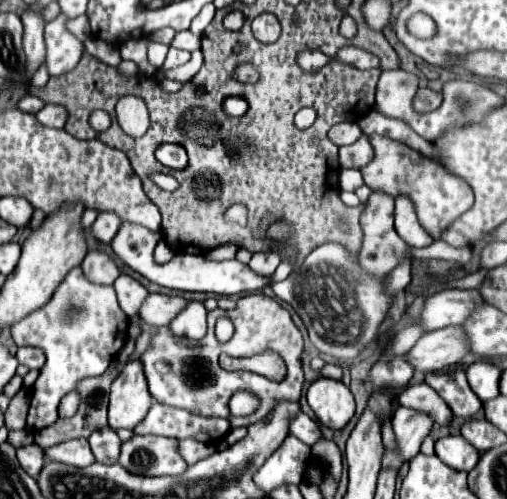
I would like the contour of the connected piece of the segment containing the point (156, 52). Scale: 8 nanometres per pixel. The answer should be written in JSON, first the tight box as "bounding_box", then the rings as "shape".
{"bounding_box":[149,41,167,67],"shape":[[[149,41],[149,63],[153,67],[161,67],[163,61],[165,61],[165,55],[167,55],[167,45],[161,45],[161,43],[155,43],[155,41]]]}

